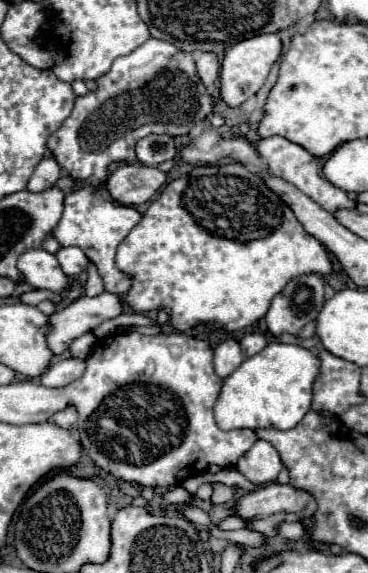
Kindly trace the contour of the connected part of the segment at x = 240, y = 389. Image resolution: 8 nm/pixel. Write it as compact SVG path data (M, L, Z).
M269 343L261 353L247 357L237 371L223 379L215 403L215 421L221 429L291 429L311 409L311 387L319 375L319 359L301 345Z

